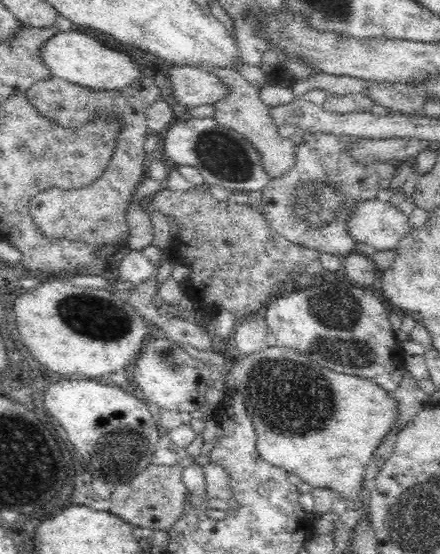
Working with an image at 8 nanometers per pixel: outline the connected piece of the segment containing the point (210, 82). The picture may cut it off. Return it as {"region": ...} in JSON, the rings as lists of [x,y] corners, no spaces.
{"region":[[[184,65],[169,68],[167,77],[172,84],[173,95],[179,105],[197,107],[212,105],[225,99],[231,93],[229,84],[223,84],[219,76],[213,71],[199,68],[199,66]]]}

